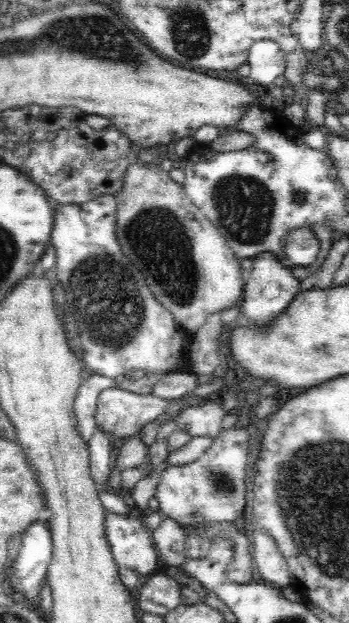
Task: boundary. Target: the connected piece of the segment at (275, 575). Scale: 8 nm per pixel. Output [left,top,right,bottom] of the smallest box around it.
[252,529,291,586]

